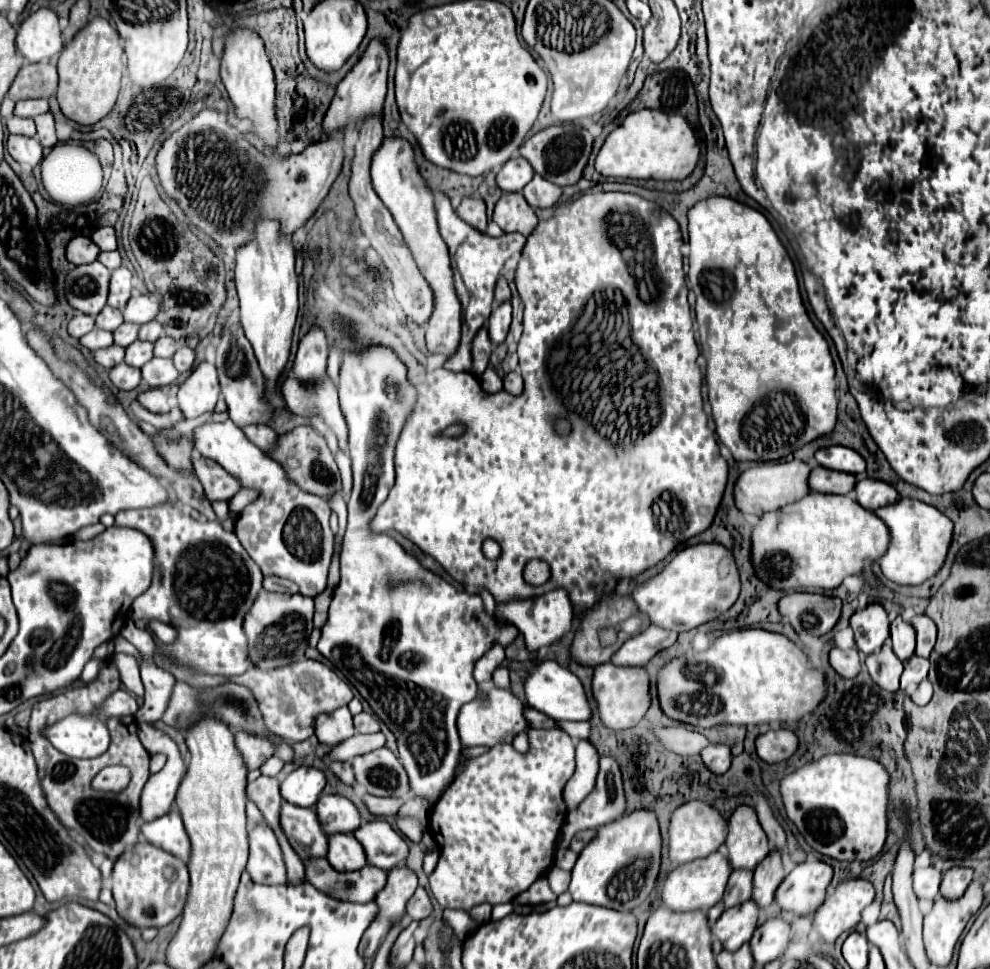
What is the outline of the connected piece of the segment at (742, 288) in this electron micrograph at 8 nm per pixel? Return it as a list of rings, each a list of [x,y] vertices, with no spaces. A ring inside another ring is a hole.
[[[712,197],[712,199],[704,199],[700,203],[696,203],[696,207],[692,207],[688,211],[688,233],[690,233],[690,271],[688,271],[688,281],[692,291],[696,293],[696,319],[698,319],[698,333],[700,333],[700,341],[702,341],[702,353],[706,357],[708,369],[706,369],[706,383],[708,383],[708,399],[712,405],[712,417],[716,423],[716,433],[720,437],[720,441],[732,451],[736,461],[774,461],[774,459],[784,459],[786,455],[794,453],[796,449],[804,447],[806,443],[828,435],[828,431],[834,429],[836,425],[836,383],[834,383],[834,361],[828,349],[828,343],[824,339],[824,335],[814,327],[814,323],[810,321],[802,297],[800,297],[800,289],[798,289],[798,279],[796,279],[796,269],[792,259],[788,257],[784,245],[780,243],[778,235],[774,233],[772,225],[768,223],[768,219],[748,207],[742,205],[734,199],[728,197]]]

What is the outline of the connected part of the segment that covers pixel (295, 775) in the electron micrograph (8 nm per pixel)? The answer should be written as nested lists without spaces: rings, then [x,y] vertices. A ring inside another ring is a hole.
[[[298,767],[280,783],[280,795],[284,801],[298,807],[312,807],[318,801],[320,791],[326,785],[322,771],[312,767]]]

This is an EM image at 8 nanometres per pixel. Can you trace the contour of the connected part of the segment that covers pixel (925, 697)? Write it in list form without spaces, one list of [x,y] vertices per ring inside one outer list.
[[[924,679],[912,693],[910,693],[912,701],[916,705],[926,705],[930,699],[932,699],[932,683],[928,679]]]

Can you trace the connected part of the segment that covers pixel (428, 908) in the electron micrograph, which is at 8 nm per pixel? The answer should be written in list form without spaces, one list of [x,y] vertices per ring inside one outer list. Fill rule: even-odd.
[[[418,887],[416,893],[408,899],[408,903],[406,903],[406,913],[408,913],[414,921],[418,921],[418,919],[422,919],[422,917],[426,917],[426,915],[432,913],[432,903],[430,903],[430,897],[428,897],[428,893],[424,891],[424,887]]]

